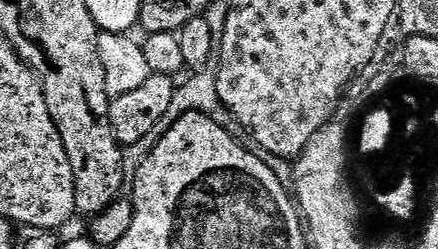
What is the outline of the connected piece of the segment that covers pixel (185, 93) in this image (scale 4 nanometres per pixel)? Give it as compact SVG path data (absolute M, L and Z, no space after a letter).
M205 67L197 71L191 72L191 76L186 82L179 84L172 95L172 103L168 106L168 112L164 114L164 119L160 119L160 123L156 123L156 127L152 127L152 131L148 131L148 135L144 135L144 139L140 139L140 143L135 145L127 145L122 152L122 177L124 182L121 185L119 196L123 200L131 200L134 195L134 181L139 168L146 161L148 155L156 147L156 143L163 137L177 121L186 113L204 113L209 115L217 125L224 127L224 131L228 131L228 135L232 135L232 139L236 139L236 143L240 143L245 149L253 150L255 148L254 137L243 127L239 121L230 114L224 107L224 103L218 94L218 74L213 68Z

